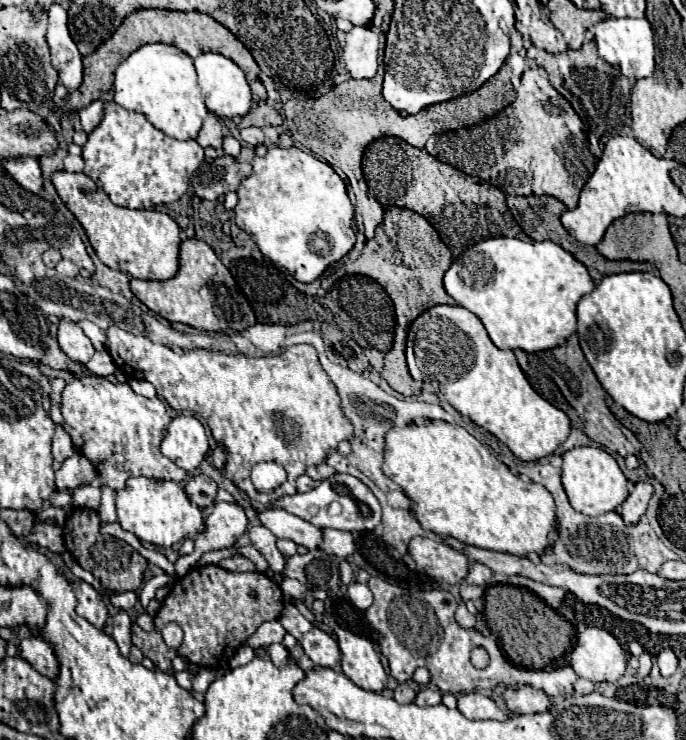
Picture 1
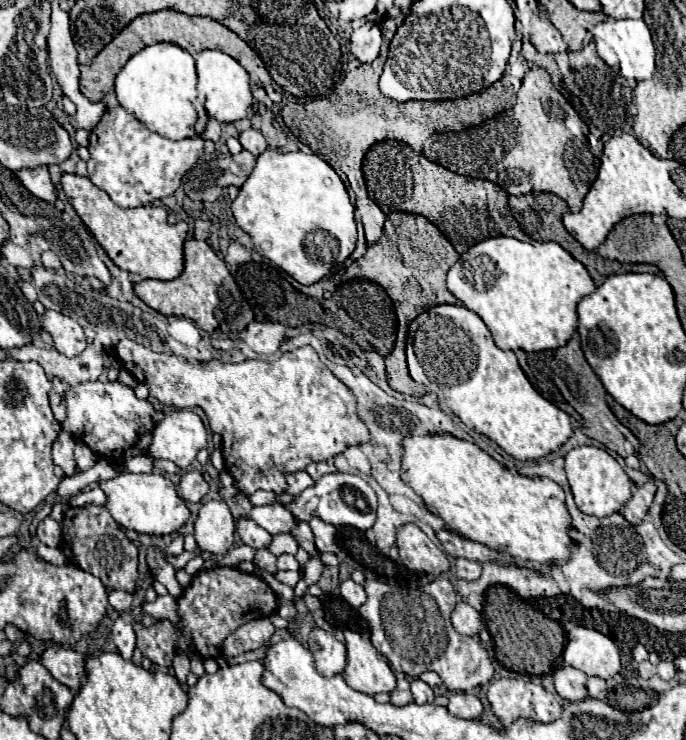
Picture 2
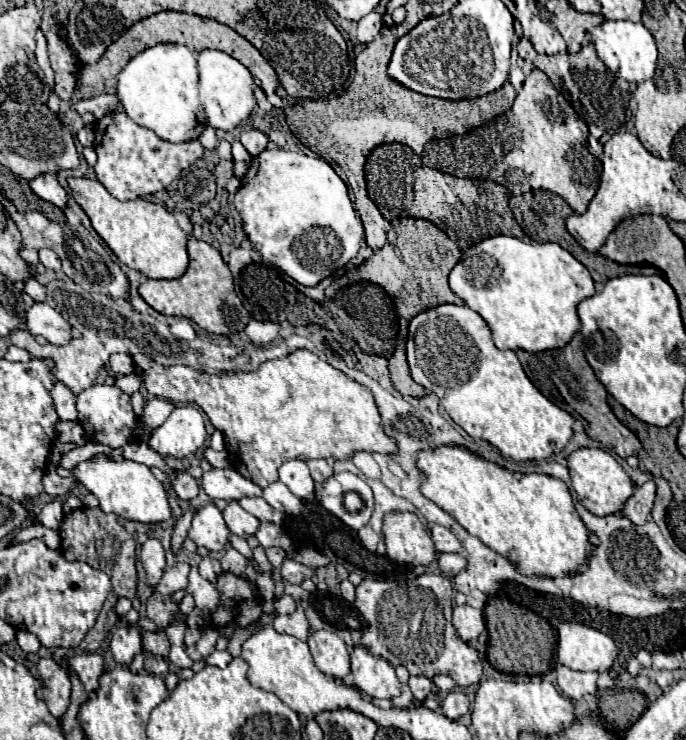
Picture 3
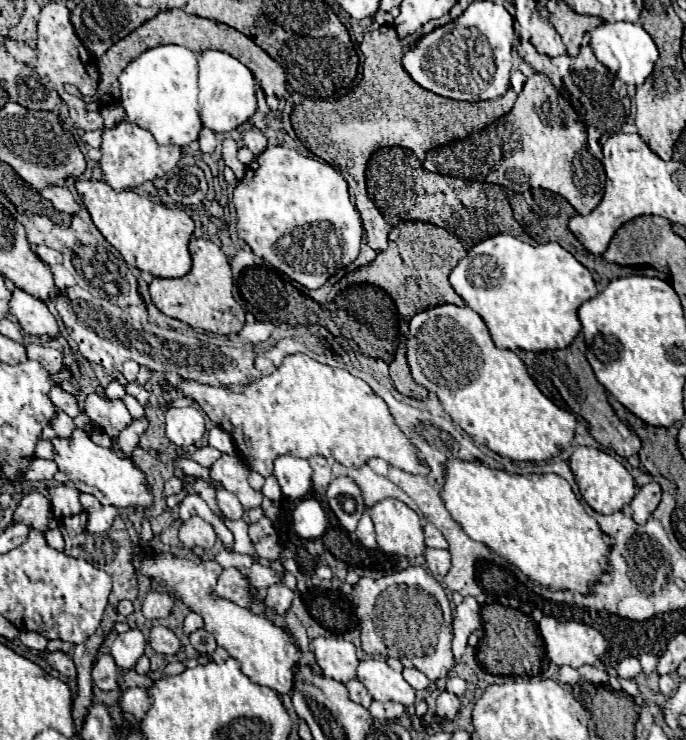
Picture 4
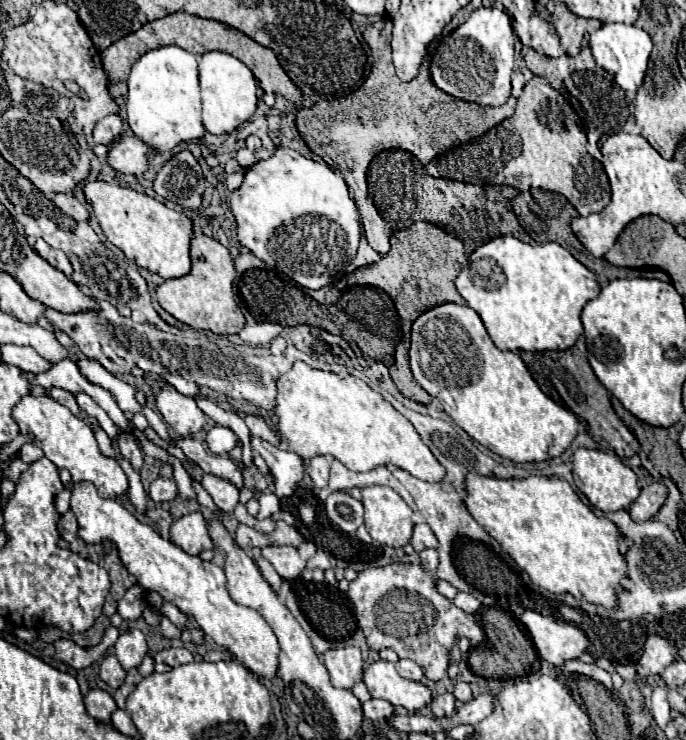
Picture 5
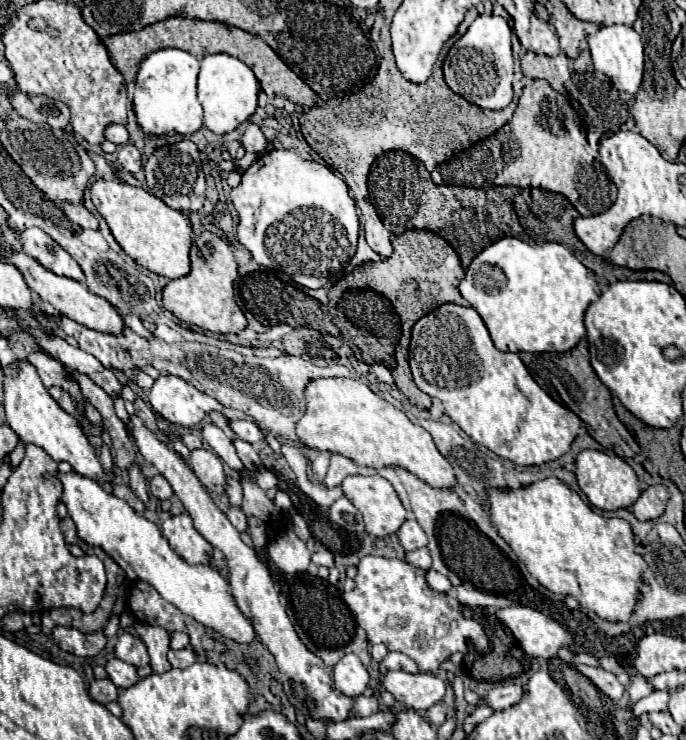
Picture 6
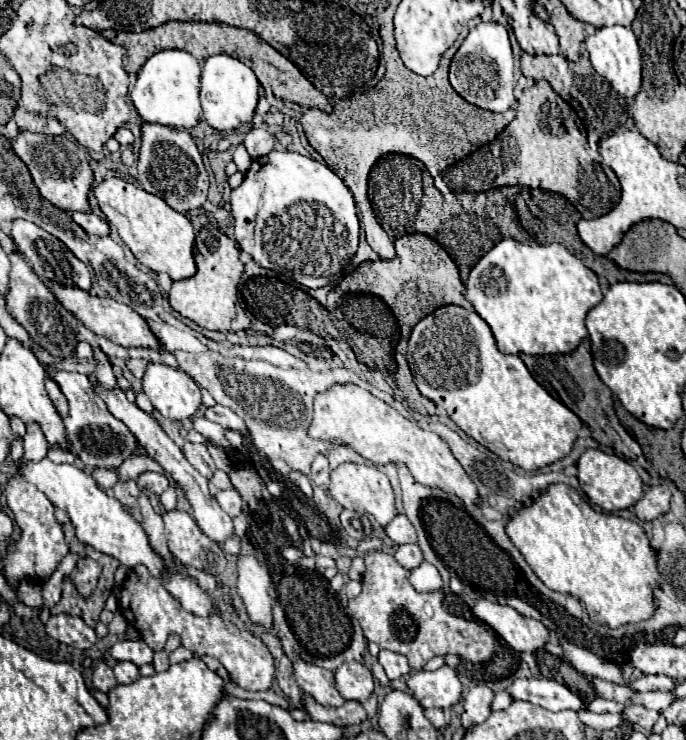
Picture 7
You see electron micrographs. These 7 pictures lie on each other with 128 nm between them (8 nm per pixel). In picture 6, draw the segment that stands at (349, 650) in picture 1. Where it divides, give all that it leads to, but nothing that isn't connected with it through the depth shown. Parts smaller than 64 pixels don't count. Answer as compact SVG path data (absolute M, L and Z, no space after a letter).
M386 672L378 682L378 690L388 690L392 696L412 710L428 710L444 700L446 682L432 672Z

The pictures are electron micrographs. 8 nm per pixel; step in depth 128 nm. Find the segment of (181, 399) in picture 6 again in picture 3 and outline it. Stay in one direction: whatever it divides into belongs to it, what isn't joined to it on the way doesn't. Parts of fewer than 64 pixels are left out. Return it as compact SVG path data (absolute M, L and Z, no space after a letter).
M178 406L168 420L156 428L148 446L162 456L186 458L200 450L206 442L206 428L202 414L192 406Z

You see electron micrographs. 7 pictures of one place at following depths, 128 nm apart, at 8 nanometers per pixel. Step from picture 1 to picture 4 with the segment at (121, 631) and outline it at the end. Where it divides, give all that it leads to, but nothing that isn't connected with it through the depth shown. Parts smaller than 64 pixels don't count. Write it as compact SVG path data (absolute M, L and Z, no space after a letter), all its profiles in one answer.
M138 628L118 634L112 644L112 656L116 660L116 666L124 670L134 668L138 658L144 654L144 646L146 646L144 634Z

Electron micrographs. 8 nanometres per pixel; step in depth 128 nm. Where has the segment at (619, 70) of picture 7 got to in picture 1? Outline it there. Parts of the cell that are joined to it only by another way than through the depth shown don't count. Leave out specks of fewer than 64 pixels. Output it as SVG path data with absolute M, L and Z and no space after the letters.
M606 18L596 26L596 44L598 44L598 54L602 60L608 64L620 66L620 72L626 78L648 78L654 74L654 56L656 56L656 46L654 46L654 32L652 26L646 18Z

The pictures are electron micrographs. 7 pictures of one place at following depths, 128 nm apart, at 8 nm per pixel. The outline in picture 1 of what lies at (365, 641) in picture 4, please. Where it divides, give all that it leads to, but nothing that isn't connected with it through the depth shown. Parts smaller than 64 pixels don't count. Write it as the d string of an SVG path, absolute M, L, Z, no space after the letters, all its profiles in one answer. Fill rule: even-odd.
M372 576L368 580L368 588L374 594L372 606L364 612L366 622L380 632L380 652L388 658L390 674L402 684L408 682L416 668L428 668L434 680L434 686L440 692L450 694L462 694L462 692L474 692L478 688L494 688L498 684L502 686L518 686L518 684L530 684L534 688L544 690L550 698L572 694L574 682L578 680L576 672L570 666L558 668L558 670L526 670L518 668L512 662L506 660L502 650L496 644L496 638L482 636L476 630L464 630L456 624L454 612L456 612L456 600L448 590L404 590L396 584L386 582L384 578ZM482 646L490 654L490 664L484 670L476 670L470 662L472 648Z

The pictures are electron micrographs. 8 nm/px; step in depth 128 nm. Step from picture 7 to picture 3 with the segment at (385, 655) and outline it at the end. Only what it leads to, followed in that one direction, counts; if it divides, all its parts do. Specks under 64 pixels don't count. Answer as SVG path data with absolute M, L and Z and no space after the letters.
M410 676L410 678L408 678L408 686L410 686L414 698L422 702L422 700L430 694L430 690L432 690L434 684L432 684L432 680L426 678L426 676Z

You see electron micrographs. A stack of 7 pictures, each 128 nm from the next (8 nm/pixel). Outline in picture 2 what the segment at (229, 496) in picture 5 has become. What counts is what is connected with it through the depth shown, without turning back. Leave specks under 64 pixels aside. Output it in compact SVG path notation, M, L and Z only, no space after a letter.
M248 516L236 518L236 532L240 534L242 542L252 546L252 548L266 548L270 544L270 540L272 540L272 536Z

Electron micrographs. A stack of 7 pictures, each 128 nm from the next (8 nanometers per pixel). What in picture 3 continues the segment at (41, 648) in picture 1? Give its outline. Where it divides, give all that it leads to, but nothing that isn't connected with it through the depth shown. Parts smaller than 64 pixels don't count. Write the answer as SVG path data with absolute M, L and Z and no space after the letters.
M78 654L78 656L70 656L62 660L64 668L68 672L76 672L78 678L82 680L82 684L86 686L86 692L92 694L98 688L98 678L104 672L104 658L102 654Z

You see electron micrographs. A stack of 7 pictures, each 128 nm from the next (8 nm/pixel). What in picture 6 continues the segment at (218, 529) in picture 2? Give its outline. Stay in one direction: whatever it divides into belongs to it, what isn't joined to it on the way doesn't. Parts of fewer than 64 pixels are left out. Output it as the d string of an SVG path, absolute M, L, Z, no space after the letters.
M190 514L170 516L160 526L162 536L170 542L172 550L188 564L210 564L212 546L206 542L200 532L194 528Z

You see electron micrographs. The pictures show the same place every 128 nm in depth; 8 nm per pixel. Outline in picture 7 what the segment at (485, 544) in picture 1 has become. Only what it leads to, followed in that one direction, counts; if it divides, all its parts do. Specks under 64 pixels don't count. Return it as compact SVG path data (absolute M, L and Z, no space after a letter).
M552 484L536 502L532 502L532 506L524 506L510 518L506 532L514 546L522 552L528 566L550 590L582 600L586 610L596 614L600 624L620 628L628 622L648 620L654 614L654 590L660 584L660 572L656 552L638 522L616 514L598 512L574 488L566 484Z

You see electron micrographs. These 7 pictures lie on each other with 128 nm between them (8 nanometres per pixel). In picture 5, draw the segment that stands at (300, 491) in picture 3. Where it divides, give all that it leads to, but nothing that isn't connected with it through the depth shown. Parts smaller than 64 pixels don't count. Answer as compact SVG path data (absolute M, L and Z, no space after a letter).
M250 436L250 444L252 444L252 450L266 460L270 472L274 474L276 496L279 499L292 496L298 488L298 482L304 476L304 460L300 456L296 456L294 452L278 450L270 442L256 438L256 436Z

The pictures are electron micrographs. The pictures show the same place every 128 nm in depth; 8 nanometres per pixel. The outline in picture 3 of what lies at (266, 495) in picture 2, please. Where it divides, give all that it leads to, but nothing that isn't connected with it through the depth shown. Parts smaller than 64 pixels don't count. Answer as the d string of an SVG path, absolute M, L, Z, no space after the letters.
M232 468L204 470L202 488L214 500L240 500L242 496L260 496L262 488L240 476Z

